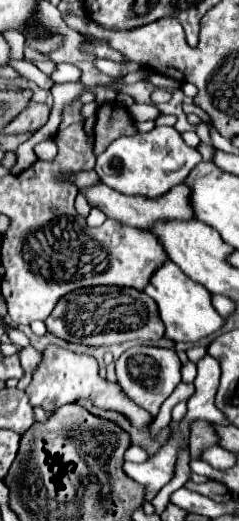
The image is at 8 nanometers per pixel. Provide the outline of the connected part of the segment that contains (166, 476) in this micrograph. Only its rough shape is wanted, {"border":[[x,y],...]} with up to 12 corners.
{"border":[[178,435],[156,457],[124,461],[126,475],[148,487],[148,501],[172,479]]}

